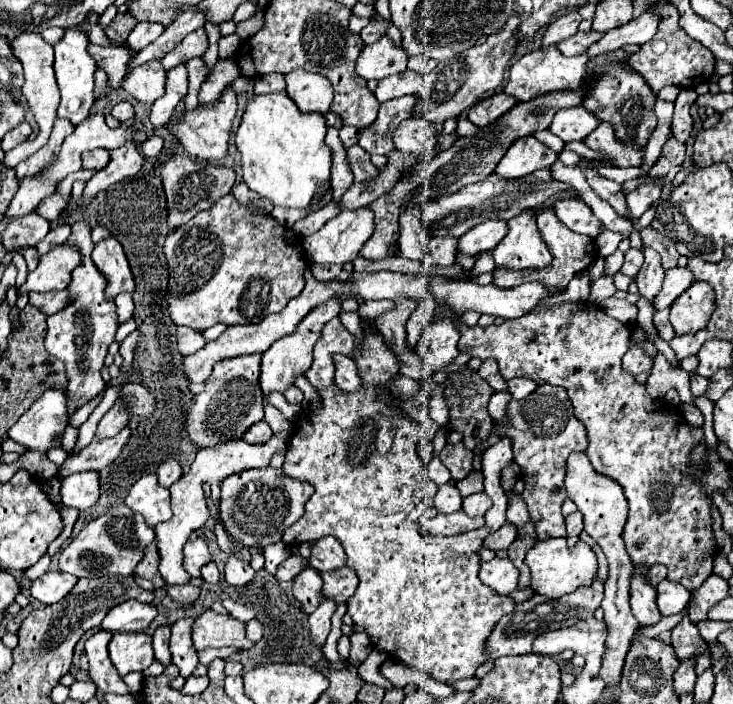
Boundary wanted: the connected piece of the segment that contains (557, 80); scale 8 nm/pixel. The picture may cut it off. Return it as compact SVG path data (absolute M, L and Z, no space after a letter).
M547 46L547 48L539 48L533 50L531 54L525 54L523 58L519 58L511 70L509 70L509 80L503 88L505 94L515 96L521 102L527 102L529 98L535 98L539 94L547 94L547 92L555 92L555 90L565 90L565 88L575 88L579 86L583 74L585 74L585 66L587 66L587 56L563 56L557 46Z

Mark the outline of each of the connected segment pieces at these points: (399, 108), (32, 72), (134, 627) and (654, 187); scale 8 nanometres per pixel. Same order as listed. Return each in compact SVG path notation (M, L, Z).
M401 96L395 100L387 100L379 108L377 120L361 130L359 146L369 154L391 154L395 150L393 132L395 128L413 114L415 96Z
M23 32L17 38L11 40L11 48L15 58L23 64L23 72L25 72L25 82L21 86L33 114L35 120L39 124L39 136L35 140L25 141L24 143L16 146L12 150L5 153L4 164L8 168L15 168L19 163L25 161L30 155L37 151L37 148L47 144L47 138L51 134L53 122L57 118L57 106L59 106L59 88L55 86L55 74L51 70L51 62L53 62L53 46L47 44L39 32Z
M127 600L109 610L109 614L101 622L101 628L109 632L141 632L151 624L155 616L157 608L153 604Z
M643 182L639 184L631 194L627 194L627 206L631 210L633 218L639 218L653 202L657 202L661 196L661 186L655 182Z

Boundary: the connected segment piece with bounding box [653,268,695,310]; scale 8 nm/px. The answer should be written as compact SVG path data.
M671 268L671 270L667 270L663 290L661 290L659 298L655 298L655 302L653 302L655 310L669 308L693 282L695 282L695 278L693 278L693 272L689 268Z

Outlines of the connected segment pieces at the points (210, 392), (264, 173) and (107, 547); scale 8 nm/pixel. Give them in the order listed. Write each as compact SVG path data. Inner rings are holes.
M261 354L237 356L217 362L211 376L205 380L205 392L193 398L187 412L187 434L197 448L211 448L233 438L243 438L247 428L263 420L265 396L259 386Z
M285 92L255 94L249 98L235 146L241 154L247 186L275 206L307 208L317 192L329 190L331 150L325 144L325 118L319 112L299 112Z
M125 504L111 508L101 518L91 520L77 538L73 538L59 556L59 570L69 572L77 578L95 578L107 574L121 574L131 576L139 560L143 558L143 548L155 540L155 532L151 526L145 524L141 514L135 514Z

